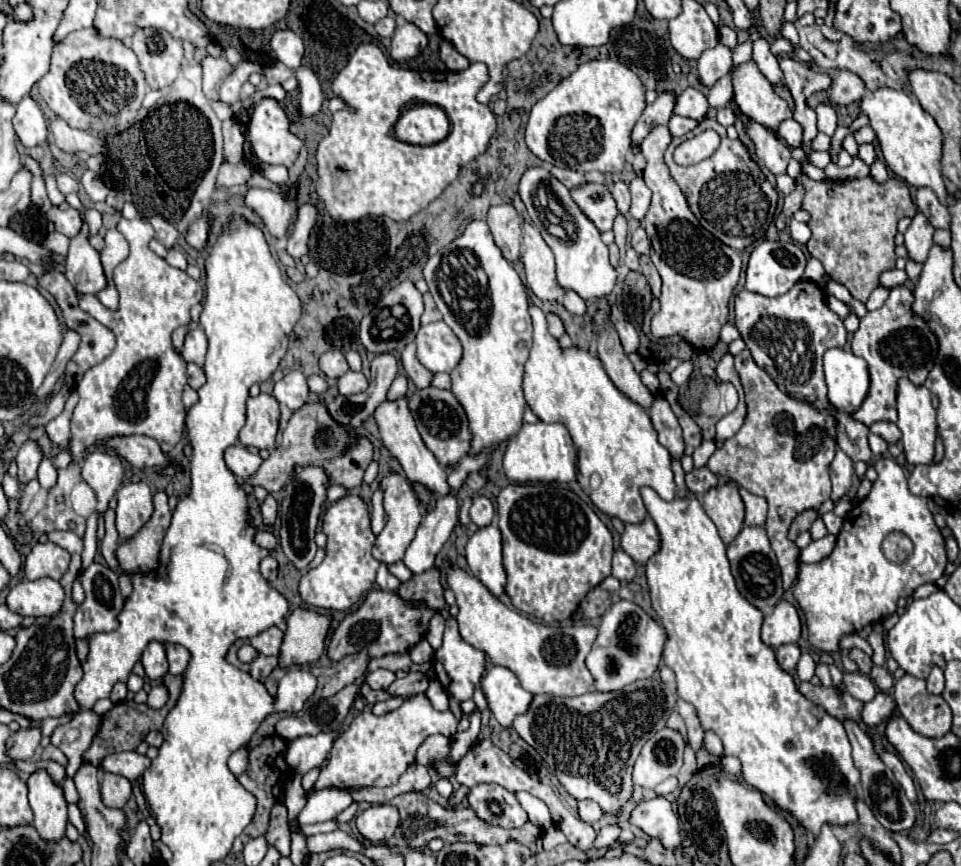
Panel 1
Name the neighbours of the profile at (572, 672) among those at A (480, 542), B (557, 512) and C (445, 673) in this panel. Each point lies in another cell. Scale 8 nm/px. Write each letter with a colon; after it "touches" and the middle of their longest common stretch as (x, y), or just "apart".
A: touches (484, 585)
B: touches (536, 619)
C: touches (466, 641)

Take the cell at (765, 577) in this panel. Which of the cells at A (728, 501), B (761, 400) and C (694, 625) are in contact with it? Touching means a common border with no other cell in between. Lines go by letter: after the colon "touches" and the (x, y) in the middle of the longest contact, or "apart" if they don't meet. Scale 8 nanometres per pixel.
A: touches (736, 535)
B: touches (775, 557)
C: touches (737, 586)

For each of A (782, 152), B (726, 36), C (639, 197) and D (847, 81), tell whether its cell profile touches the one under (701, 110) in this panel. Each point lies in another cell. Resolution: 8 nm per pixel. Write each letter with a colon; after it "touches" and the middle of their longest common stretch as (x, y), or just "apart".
A: apart
B: apart
C: apart
D: apart

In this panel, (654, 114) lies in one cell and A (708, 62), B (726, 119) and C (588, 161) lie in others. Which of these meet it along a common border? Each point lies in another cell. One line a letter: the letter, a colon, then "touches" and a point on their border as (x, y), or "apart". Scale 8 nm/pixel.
A: apart
B: apart
C: touches (635, 123)

